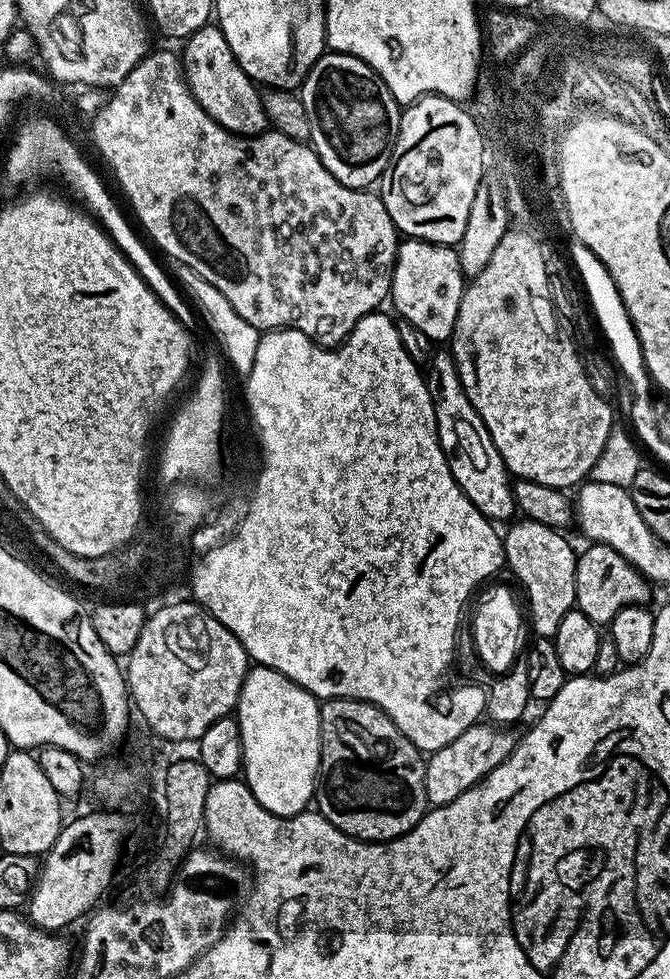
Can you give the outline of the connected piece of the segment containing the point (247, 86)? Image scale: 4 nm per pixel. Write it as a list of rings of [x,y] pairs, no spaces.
[[[212,22],[203,24],[183,44],[184,78],[198,106],[202,106],[202,110],[206,110],[214,122],[237,136],[258,136],[265,131],[268,119],[262,110],[261,89],[257,81],[242,70],[234,50],[230,50],[230,42],[226,42],[226,34],[222,34],[219,26]]]

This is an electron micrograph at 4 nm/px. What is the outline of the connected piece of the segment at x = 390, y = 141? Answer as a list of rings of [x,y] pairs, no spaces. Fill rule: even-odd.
[[[325,51],[317,58],[298,89],[302,106],[306,106],[308,140],[318,154],[322,166],[351,188],[367,189],[375,185],[387,173],[394,157],[392,148],[396,144],[396,132],[400,128],[401,105],[397,104],[386,82],[366,62],[345,52]]]

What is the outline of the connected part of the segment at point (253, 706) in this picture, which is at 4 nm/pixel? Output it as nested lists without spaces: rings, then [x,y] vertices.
[[[249,667],[240,687],[240,699],[234,709],[240,723],[240,745],[244,762],[242,779],[258,802],[275,816],[296,816],[313,803],[316,772],[320,769],[320,704],[302,686],[278,674],[273,668]]]

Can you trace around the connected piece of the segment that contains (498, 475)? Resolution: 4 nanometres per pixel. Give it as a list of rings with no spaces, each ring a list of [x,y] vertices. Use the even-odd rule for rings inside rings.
[[[436,350],[432,352],[431,359],[423,369],[423,373],[426,386],[430,390],[430,402],[434,406],[436,437],[442,446],[442,454],[450,466],[450,474],[454,474],[454,482],[458,482],[458,486],[464,491],[466,498],[470,498],[470,502],[475,508],[484,516],[487,516],[489,520],[493,522],[499,522],[499,520],[504,520],[503,522],[511,521],[517,515],[517,511],[516,500],[512,497],[510,473],[504,467],[502,458],[482,422],[478,410],[474,410],[470,398],[466,398],[466,390],[458,378],[456,363],[452,361],[451,355],[447,351],[439,352],[439,350]]]

